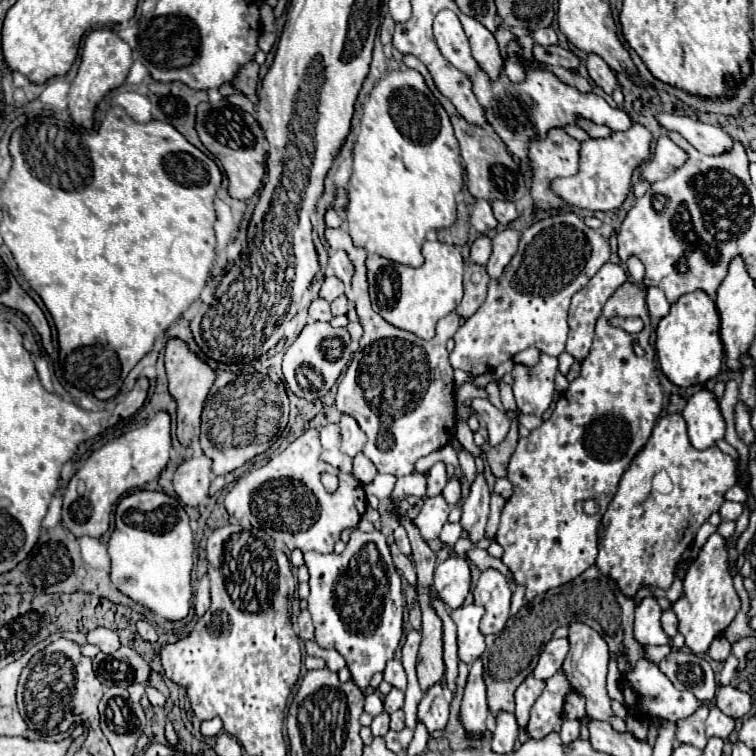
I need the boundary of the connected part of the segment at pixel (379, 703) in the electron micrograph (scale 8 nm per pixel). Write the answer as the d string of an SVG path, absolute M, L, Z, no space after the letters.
M378 694L365 696L364 711L373 717L384 711L383 701Z

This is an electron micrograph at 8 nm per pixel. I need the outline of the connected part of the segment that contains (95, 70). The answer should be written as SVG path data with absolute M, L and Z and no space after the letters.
M95 29L87 35L85 45L83 45L83 55L81 55L81 65L79 65L79 73L71 83L71 91L69 91L69 113L71 119L85 127L87 131L93 129L93 113L97 103L115 87L121 87L127 79L127 73L133 65L133 55L131 55L131 47L117 37L117 33L113 33L111 29Z

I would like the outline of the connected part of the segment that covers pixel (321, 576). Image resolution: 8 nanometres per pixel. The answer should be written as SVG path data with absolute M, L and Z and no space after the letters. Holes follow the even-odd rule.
M359 529L351 531L351 539L345 545L341 555L337 553L303 553L305 565L309 569L309 613L315 625L315 641L319 647L337 649L345 661L347 669L351 671L353 681L359 685L361 691L367 689L371 677L385 669L385 663L393 659L395 649L401 639L403 627L403 607L405 597L401 591L401 575L397 573L387 541L381 531L363 533ZM349 569L349 603L353 603L353 631L341 619L339 609L335 607L337 595L337 579L339 575L347 573Z

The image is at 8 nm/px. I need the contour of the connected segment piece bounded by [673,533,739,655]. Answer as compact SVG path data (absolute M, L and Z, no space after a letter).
M713 533L709 537L709 541L699 551L699 557L687 569L683 583L685 597L673 603L673 611L679 619L679 633L683 633L685 645L697 655L707 653L711 641L729 627L729 623L735 619L739 611L739 597L737 591L733 589L733 579L727 567L725 541L727 539L721 537L719 533Z

